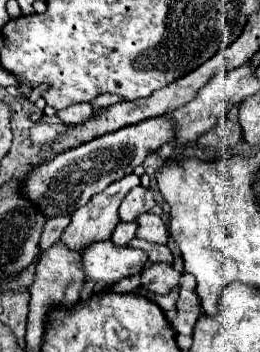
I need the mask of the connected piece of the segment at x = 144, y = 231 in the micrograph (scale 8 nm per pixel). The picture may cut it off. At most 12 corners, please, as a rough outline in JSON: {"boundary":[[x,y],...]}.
{"boundary":[[153,212],[137,216],[137,238],[167,244],[167,226]]}

